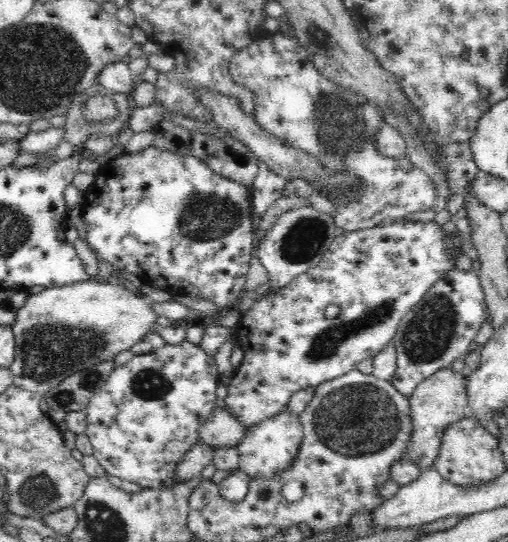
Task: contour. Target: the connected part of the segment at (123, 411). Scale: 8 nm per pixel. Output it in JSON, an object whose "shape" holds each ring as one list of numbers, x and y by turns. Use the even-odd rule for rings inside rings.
{"shape":[[188,340,168,342,158,350,134,355,125,364,115,366,108,382,90,399,85,432,93,446,93,455,106,472,138,483,143,488,168,488,174,485,172,472,182,454,196,442,196,430,215,410,216,388,220,385,215,360,200,345]]}

